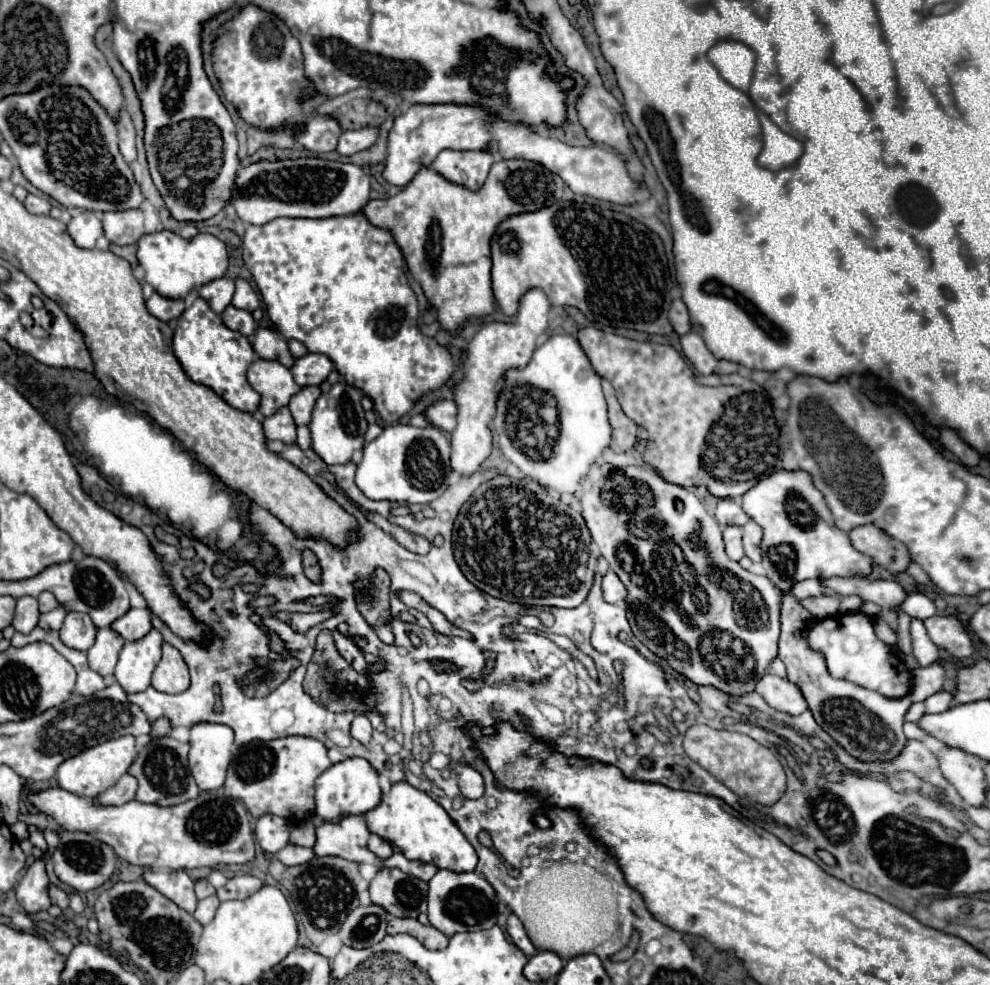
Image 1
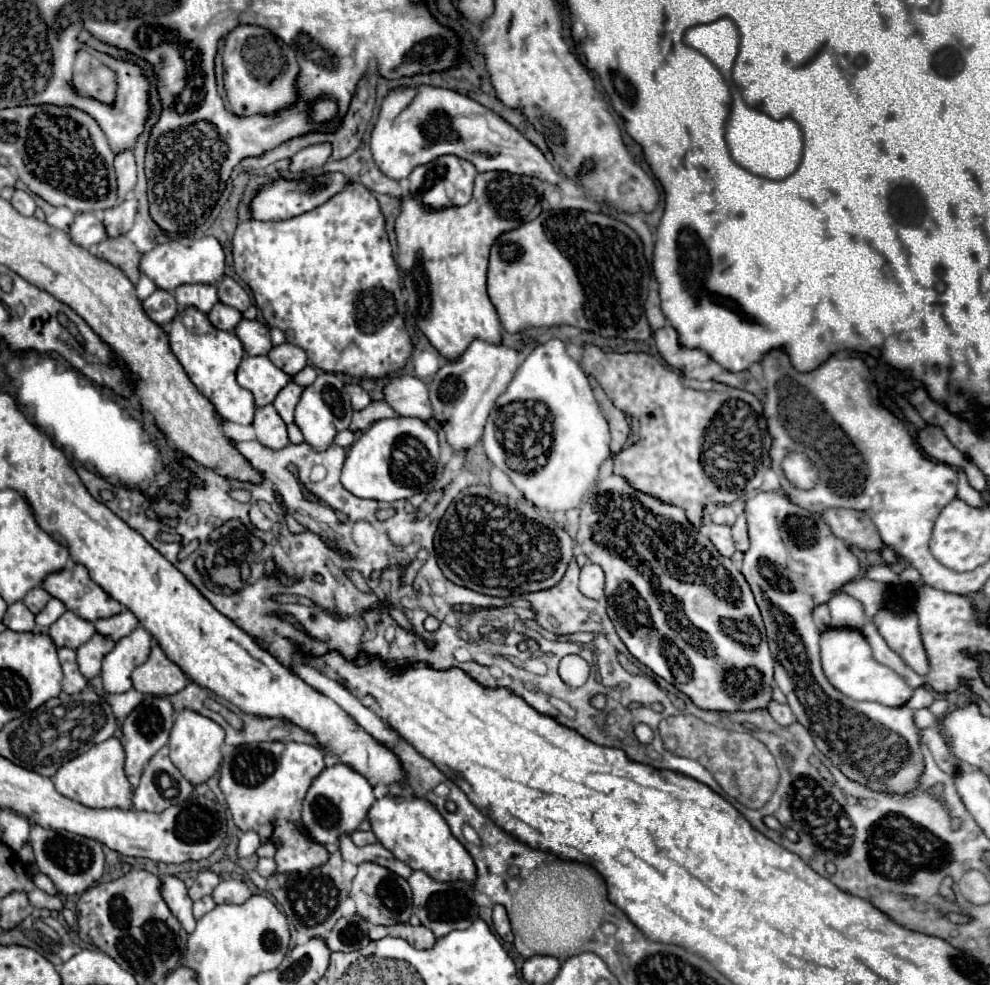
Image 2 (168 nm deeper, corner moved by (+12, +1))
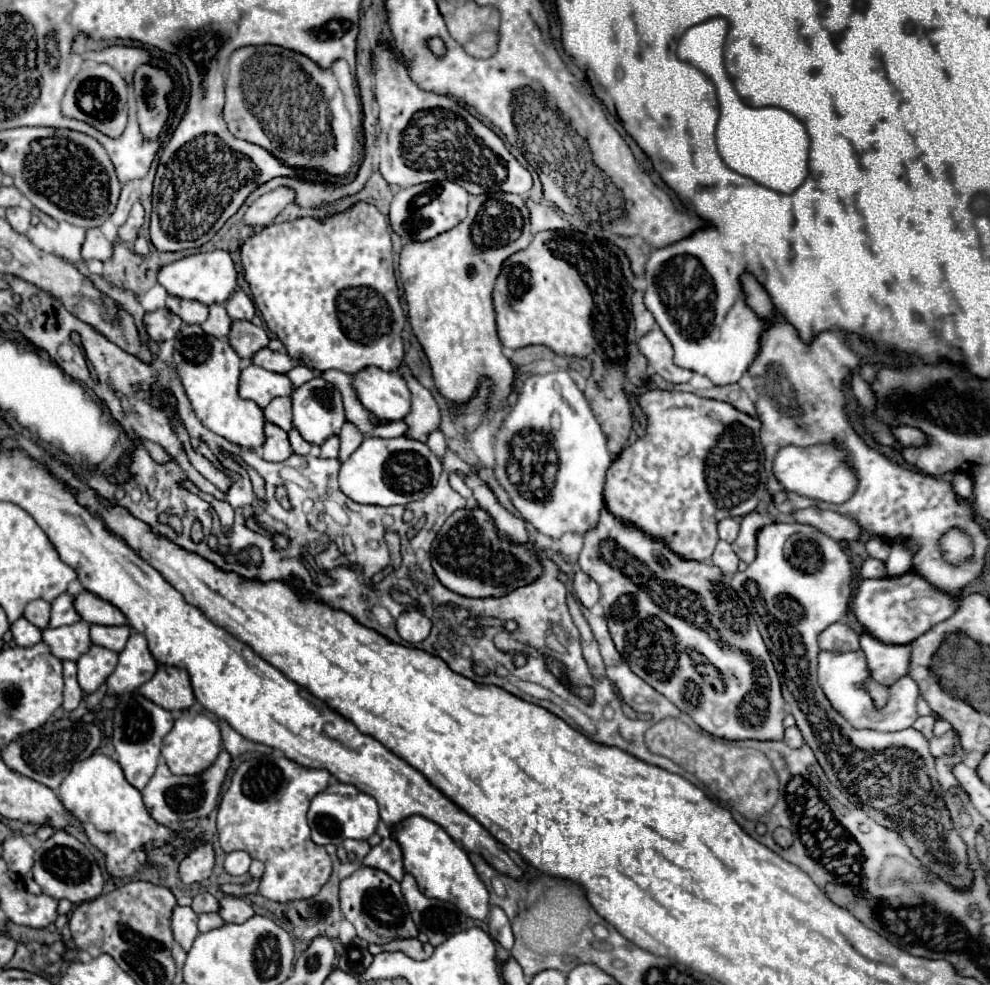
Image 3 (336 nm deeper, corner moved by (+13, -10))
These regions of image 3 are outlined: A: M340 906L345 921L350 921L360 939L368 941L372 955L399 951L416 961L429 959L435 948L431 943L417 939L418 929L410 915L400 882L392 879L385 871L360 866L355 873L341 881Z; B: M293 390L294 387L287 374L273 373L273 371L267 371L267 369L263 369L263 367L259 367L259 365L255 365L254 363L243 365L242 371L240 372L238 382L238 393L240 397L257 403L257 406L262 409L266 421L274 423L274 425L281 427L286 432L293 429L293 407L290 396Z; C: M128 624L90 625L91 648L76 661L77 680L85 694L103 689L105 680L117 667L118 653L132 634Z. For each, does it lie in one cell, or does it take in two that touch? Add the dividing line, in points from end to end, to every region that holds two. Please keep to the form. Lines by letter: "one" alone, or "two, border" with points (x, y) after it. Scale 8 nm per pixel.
A: two, border (415, 938), (394, 938), (384, 943), (368, 944)
B: two, border (289, 396), (275, 396), (262, 409)
C: two, border (92, 644), (100, 644), (110, 648), (117, 654)

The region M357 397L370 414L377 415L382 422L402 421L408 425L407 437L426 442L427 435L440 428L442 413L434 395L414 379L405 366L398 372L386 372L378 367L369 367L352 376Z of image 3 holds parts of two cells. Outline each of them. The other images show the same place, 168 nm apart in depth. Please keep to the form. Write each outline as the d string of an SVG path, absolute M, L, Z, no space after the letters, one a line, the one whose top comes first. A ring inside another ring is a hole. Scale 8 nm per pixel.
M405 366L399 367L398 374L407 381L412 396L411 414L403 419L408 425L407 437L426 442L427 435L434 429L440 428L442 416L440 405L431 391L414 379Z
M369 367L352 377L363 407L382 422L402 421L411 414L411 391L398 372Z

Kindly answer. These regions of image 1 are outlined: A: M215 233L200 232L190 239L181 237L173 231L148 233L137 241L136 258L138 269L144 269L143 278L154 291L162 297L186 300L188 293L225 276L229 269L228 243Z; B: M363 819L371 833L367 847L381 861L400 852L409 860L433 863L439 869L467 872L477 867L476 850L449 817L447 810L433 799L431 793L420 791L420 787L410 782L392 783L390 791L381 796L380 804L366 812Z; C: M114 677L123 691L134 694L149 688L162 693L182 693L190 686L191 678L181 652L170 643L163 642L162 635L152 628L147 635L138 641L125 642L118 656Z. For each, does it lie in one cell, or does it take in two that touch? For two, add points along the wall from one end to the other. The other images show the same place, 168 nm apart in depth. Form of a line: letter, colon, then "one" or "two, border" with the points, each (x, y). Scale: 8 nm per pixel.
A: one
B: two, border (371, 834), (377, 834), (385, 839), (395, 851)
C: two, border (163, 642), (160, 647), (159, 661), (151, 673), (151, 687)

